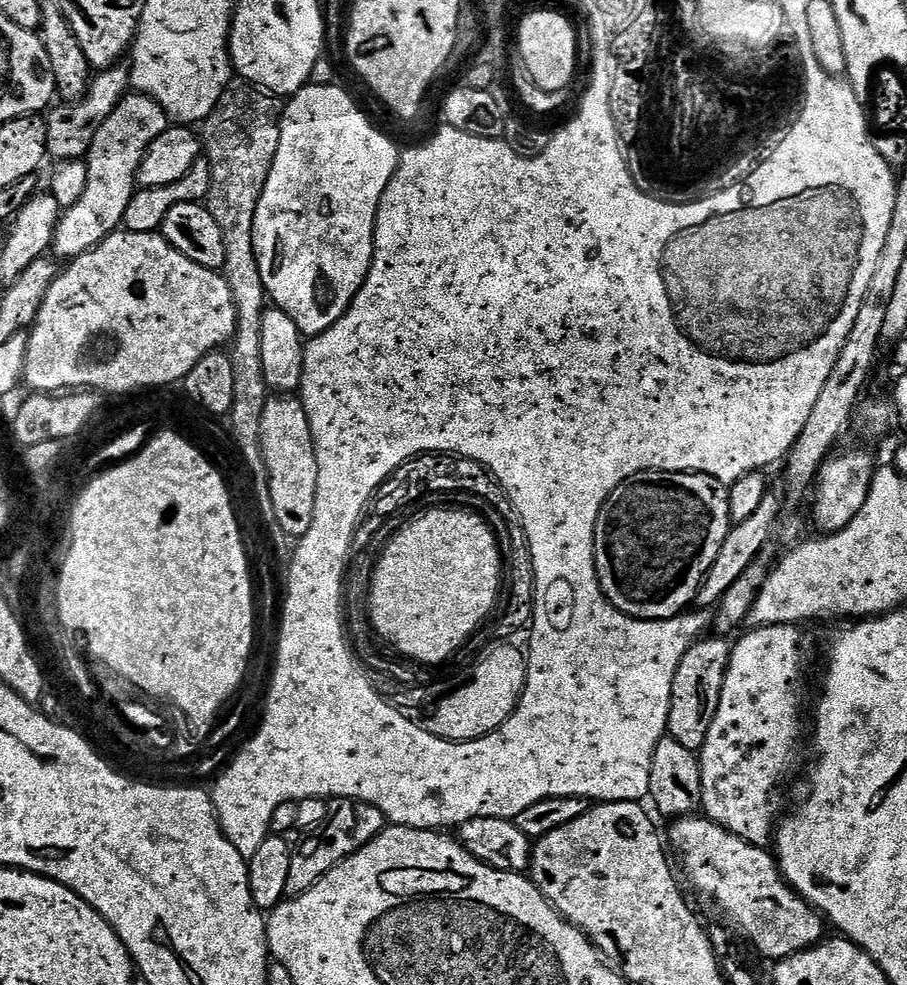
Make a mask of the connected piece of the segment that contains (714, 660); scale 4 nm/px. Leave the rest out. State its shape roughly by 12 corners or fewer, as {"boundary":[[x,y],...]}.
{"boundary":[[701,638],[678,666],[667,735],[699,753],[732,658]]}

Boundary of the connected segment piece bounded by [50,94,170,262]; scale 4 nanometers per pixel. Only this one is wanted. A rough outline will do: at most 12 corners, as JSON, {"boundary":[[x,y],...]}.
{"boundary":[[129,95],[88,145],[86,191],[50,249],[71,262],[123,225],[144,151],[168,127]]}

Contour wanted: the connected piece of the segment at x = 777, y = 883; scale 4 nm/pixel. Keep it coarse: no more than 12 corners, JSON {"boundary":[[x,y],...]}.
{"boundary":[[703,815],[672,844],[696,892],[779,962],[826,921],[767,847]]}

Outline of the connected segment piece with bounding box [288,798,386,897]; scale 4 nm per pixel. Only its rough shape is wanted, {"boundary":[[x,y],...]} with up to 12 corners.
{"boundary":[[333,799],[292,853],[288,896],[306,894],[386,827],[382,810]]}

